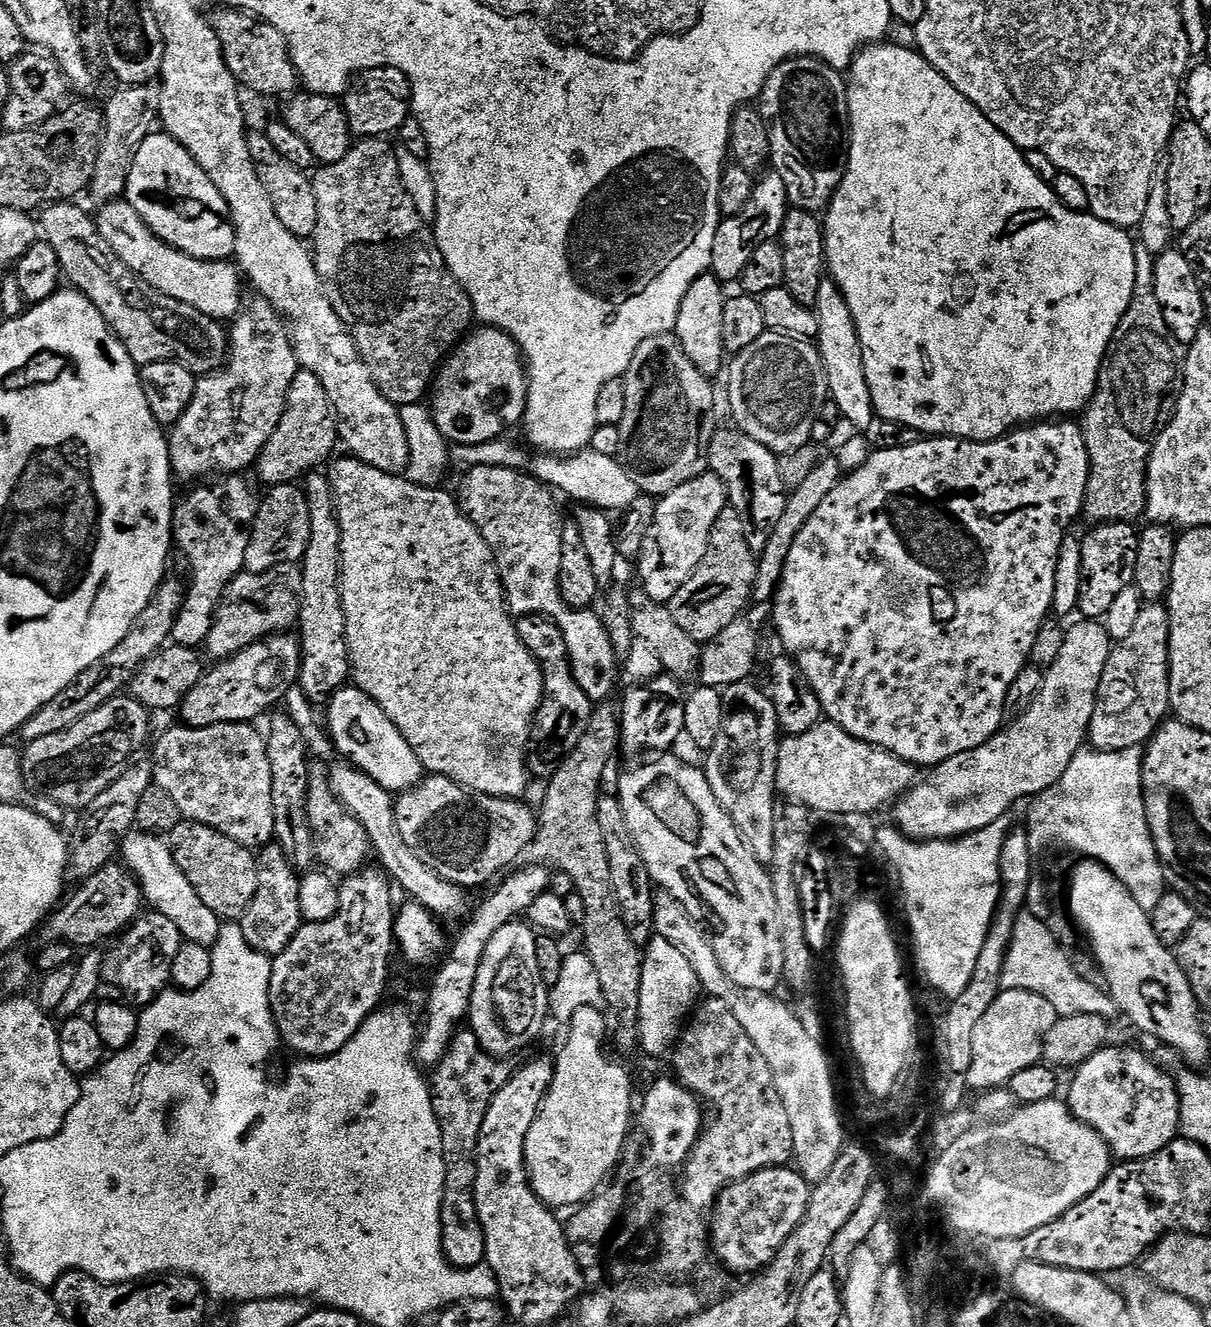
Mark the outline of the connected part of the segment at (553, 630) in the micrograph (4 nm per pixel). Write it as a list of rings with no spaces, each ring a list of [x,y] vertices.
[[[524,614],[516,620],[516,629],[522,642],[532,651],[544,673],[544,700],[540,704],[538,720],[546,726],[553,741],[564,740],[560,748],[561,757],[568,756],[578,746],[582,734],[588,729],[588,723],[594,711],[594,703],[575,681],[571,666],[568,664],[566,632],[552,620],[541,614]]]

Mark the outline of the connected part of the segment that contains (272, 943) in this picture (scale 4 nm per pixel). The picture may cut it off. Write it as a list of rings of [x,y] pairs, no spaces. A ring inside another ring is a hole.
[[[273,842],[264,845],[258,852],[258,890],[242,917],[244,937],[254,950],[263,956],[274,958],[290,946],[290,938],[298,934],[300,915],[300,882],[297,869],[292,867],[283,847]]]

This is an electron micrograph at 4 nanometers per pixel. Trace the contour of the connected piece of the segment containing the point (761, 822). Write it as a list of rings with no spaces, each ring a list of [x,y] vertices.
[[[744,681],[723,689],[724,720],[720,736],[707,753],[704,769],[716,800],[731,816],[757,859],[769,864],[778,807],[776,778],[780,731],[771,697],[765,691],[752,690],[750,685],[749,681]]]

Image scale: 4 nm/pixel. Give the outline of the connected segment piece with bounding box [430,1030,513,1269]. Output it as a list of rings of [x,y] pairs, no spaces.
[[[460,1030],[448,1043],[440,1063],[435,1065],[433,1072],[436,1073],[430,1076],[432,1105],[442,1134],[446,1166],[444,1201],[440,1211],[442,1242],[444,1255],[457,1268],[479,1268],[485,1263],[487,1248],[475,1200],[476,1147],[491,1100],[513,1074],[513,1069],[504,1064],[507,1063],[501,1057],[484,1050],[471,1030]]]

